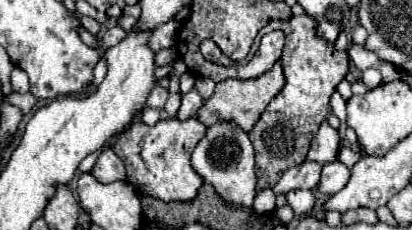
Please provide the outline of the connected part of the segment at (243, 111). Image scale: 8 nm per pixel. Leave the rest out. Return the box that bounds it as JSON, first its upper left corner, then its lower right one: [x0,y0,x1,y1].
[197,62,285,132]

